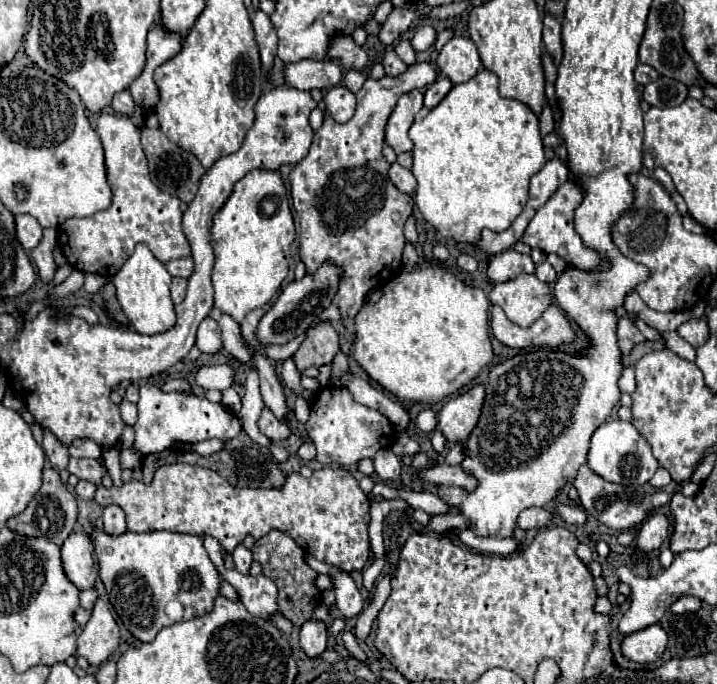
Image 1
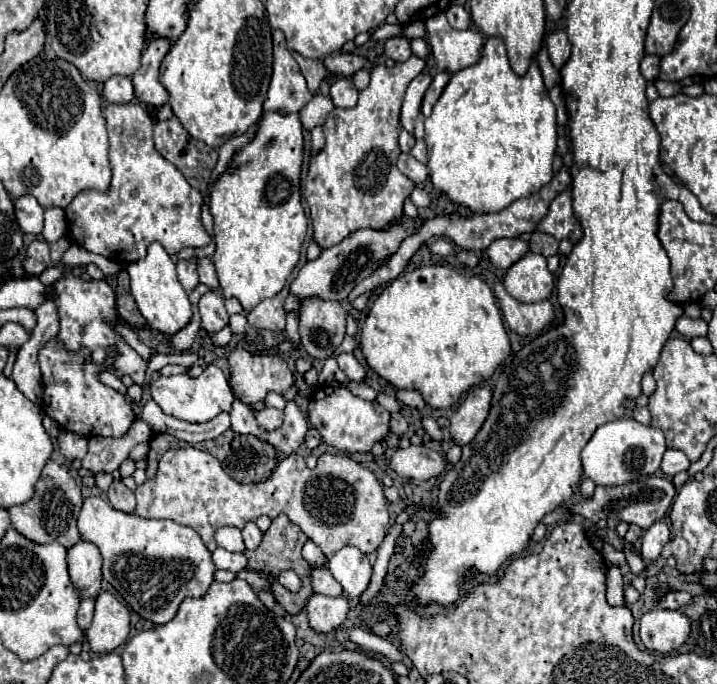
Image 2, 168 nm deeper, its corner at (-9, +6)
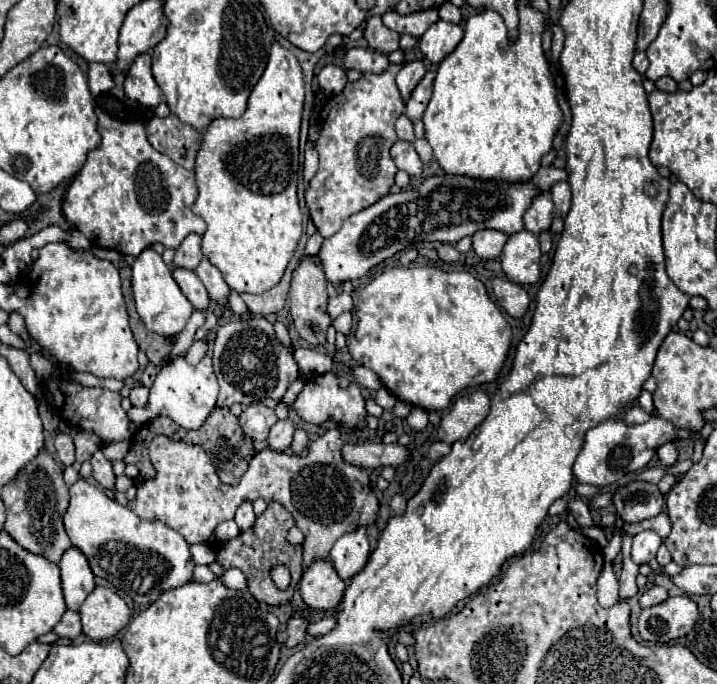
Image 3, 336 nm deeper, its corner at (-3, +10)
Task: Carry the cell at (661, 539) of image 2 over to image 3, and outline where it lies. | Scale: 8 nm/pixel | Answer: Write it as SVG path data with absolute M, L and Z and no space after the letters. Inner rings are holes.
M641 531L633 537L633 547L631 547L631 559L637 563L637 565L643 565L643 563L649 563L657 549L661 545L661 537L655 533L655 531Z

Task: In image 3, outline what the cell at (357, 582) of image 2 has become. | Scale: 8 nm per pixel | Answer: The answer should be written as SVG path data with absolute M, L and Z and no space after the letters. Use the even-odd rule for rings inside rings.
M359 527L353 533L345 533L331 547L333 565L343 581L349 581L355 573L359 573L365 567L369 553L371 549L369 549L365 527Z

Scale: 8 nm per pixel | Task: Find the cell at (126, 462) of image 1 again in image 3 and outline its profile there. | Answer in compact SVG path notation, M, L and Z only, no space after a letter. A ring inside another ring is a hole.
M121 475L121 477L115 479L115 499L117 499L121 505L127 505L125 493L127 493L127 489L129 489L131 483L133 483L133 481L131 481L129 477L125 477L125 475Z

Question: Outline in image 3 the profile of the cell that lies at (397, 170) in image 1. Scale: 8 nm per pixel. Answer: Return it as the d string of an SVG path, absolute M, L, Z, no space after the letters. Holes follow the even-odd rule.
M395 141L393 147L391 147L391 157L395 161L395 165L403 171L407 171L409 175L415 175L419 177L421 171L423 171L423 163L413 147L413 143L409 141Z

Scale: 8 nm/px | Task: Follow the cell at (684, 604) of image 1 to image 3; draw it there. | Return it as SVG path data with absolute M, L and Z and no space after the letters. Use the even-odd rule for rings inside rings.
M651 587L651 589L643 591L643 595L639 597L639 605L641 605L641 609L645 609L645 607L651 607L651 605L663 603L667 597L669 595L667 595L667 591L663 587Z

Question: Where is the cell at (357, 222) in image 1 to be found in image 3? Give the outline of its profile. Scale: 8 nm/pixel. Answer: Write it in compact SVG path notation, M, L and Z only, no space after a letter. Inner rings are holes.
M389 65L389 69L381 75L365 73L359 81L347 83L341 93L329 97L321 111L321 135L319 135L319 141L315 147L319 153L319 169L309 183L305 201L309 207L311 219L323 237L335 235L341 229L341 223L349 215L353 215L353 213L373 205L381 197L385 197L389 193L389 187L393 185L397 167L389 155L389 149L397 141L395 121L405 111L405 101L395 85L395 75L399 69L401 69L401 65Z

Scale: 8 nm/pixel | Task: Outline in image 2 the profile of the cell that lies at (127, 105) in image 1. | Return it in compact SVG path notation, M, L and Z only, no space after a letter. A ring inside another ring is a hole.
M121 75L111 77L111 79L103 85L103 97L105 97L109 103L129 103L129 101L135 97L131 79L129 79L129 77L121 77Z

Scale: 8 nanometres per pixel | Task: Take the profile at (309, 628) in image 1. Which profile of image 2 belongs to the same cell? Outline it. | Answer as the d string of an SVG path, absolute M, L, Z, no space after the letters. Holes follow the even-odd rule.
M313 593L305 611L313 631L329 633L345 621L349 605L345 597L325 597L325 595Z

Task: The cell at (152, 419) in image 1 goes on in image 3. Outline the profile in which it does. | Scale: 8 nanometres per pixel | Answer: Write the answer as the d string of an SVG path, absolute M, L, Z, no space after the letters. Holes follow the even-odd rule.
M177 357L173 363L165 365L159 371L155 383L149 389L147 405L133 407L129 419L135 425L143 425L153 417L167 415L185 429L199 429L203 425L203 421L207 419L207 415L211 413L211 409L215 407L217 393L219 393L219 385L217 385L217 375L213 373L211 357L203 357L197 365L189 365L183 357Z

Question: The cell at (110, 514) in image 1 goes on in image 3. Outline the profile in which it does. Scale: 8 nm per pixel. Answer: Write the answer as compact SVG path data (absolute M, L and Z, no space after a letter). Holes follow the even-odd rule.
M99 449L97 453L93 453L91 465L93 465L93 477L95 477L105 489L115 489L115 475L113 475L111 463L109 463L109 459L105 459L105 455L103 455L101 449Z

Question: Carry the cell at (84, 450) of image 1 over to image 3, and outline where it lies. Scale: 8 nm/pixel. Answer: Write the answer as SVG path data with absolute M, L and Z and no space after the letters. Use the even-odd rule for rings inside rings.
M57 435L55 449L57 449L57 457L61 459L63 465L71 465L75 461L75 445L73 445L71 435Z

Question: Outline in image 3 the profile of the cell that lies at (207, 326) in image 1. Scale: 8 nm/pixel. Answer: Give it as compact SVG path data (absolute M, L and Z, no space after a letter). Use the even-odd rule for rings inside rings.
M173 267L171 273L173 273L173 279L177 281L177 285L181 287L183 295L191 301L191 305L197 311L205 311L209 305L209 295L207 295L207 289L203 287L203 283L199 281L199 277L193 271L181 269L181 267Z

